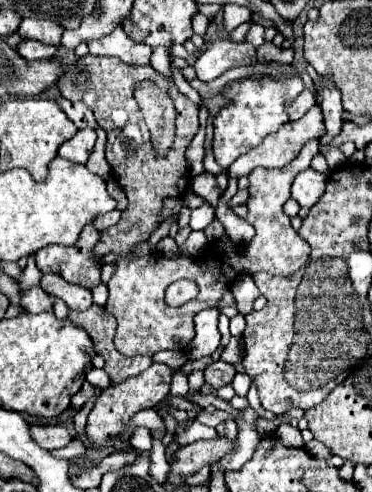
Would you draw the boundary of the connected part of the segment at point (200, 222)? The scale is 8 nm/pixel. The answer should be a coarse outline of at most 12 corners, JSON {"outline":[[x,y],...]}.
{"outline":[[207,201],[191,213],[191,229],[201,231],[215,217]]}

